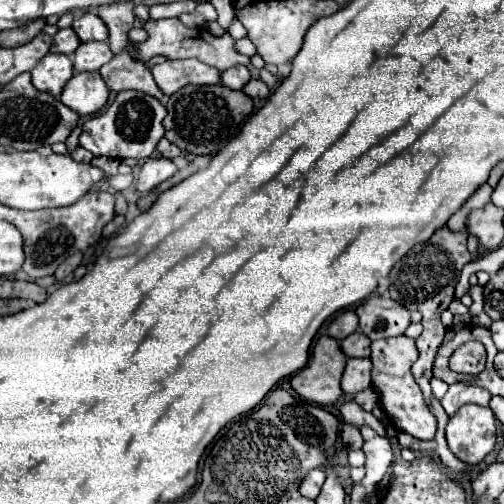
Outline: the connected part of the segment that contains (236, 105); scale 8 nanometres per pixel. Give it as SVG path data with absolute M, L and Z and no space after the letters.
M185 86L169 98L167 116L163 120L165 138L191 154L217 154L237 132L247 116L253 112L253 102L243 92L215 86Z

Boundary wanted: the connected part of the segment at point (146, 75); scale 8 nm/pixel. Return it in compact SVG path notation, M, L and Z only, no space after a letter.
M127 48L121 50L119 54L115 54L113 60L107 62L99 72L101 72L105 84L115 92L133 88L133 90L151 94L155 98L163 96L151 76L151 72L145 70L145 64L141 64L141 62L137 64L137 60L131 58Z

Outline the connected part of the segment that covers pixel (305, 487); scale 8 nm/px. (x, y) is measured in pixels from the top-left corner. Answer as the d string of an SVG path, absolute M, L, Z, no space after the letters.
M315 468L315 470L309 472L309 476L305 476L305 480L301 482L301 486L299 486L301 496L315 500L315 498L319 496L319 492L321 492L323 482L325 482L325 472L323 472L321 468Z

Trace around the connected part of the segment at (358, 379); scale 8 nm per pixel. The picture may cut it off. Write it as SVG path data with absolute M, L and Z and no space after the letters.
M349 358L341 388L345 394L357 394L363 388L371 386L371 360L369 358Z

